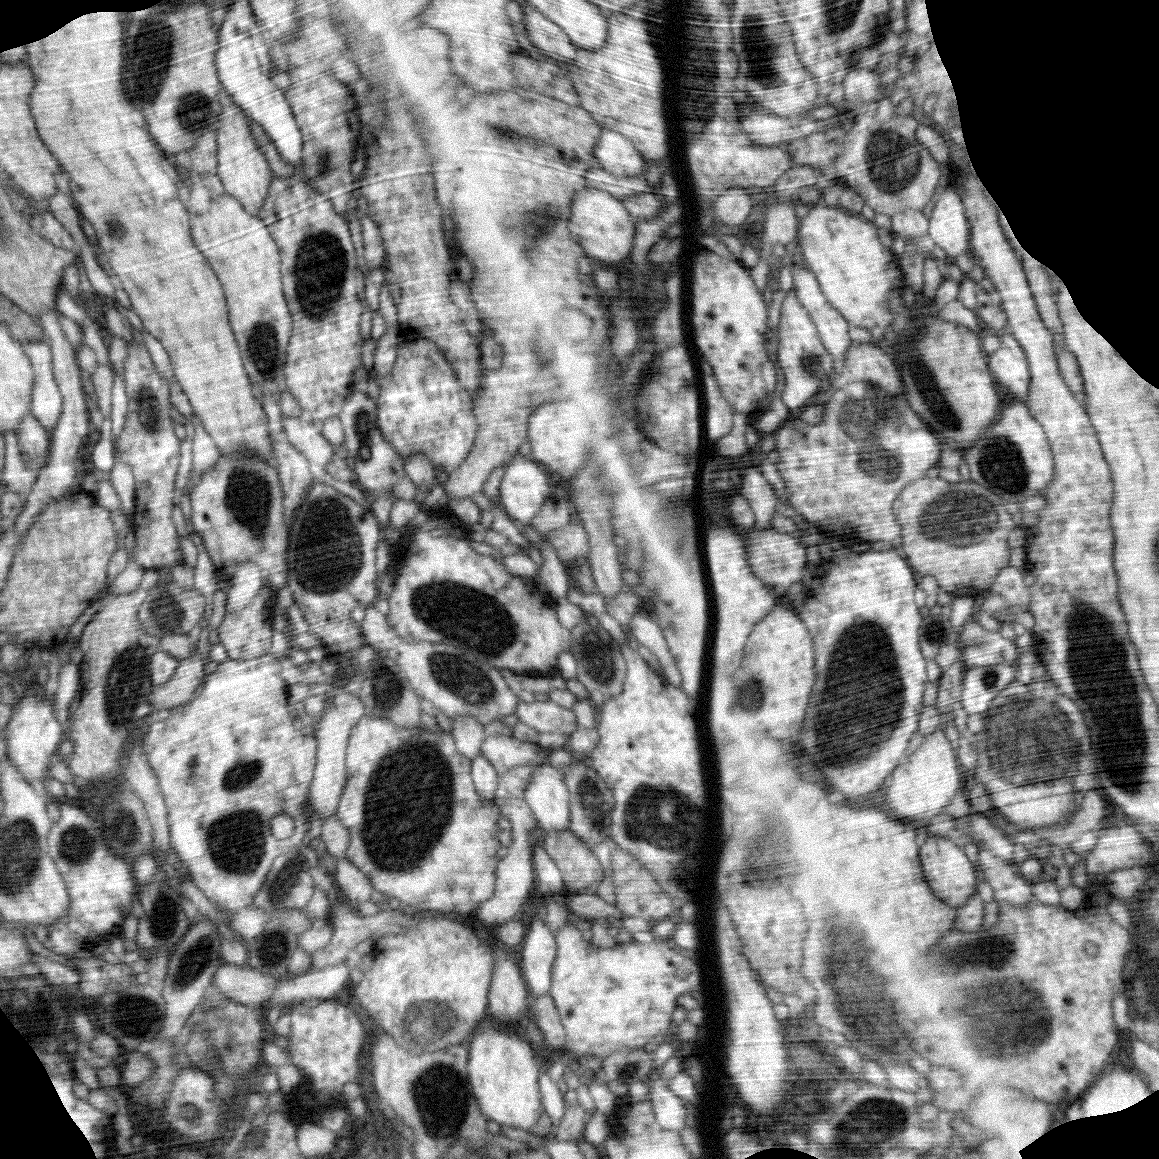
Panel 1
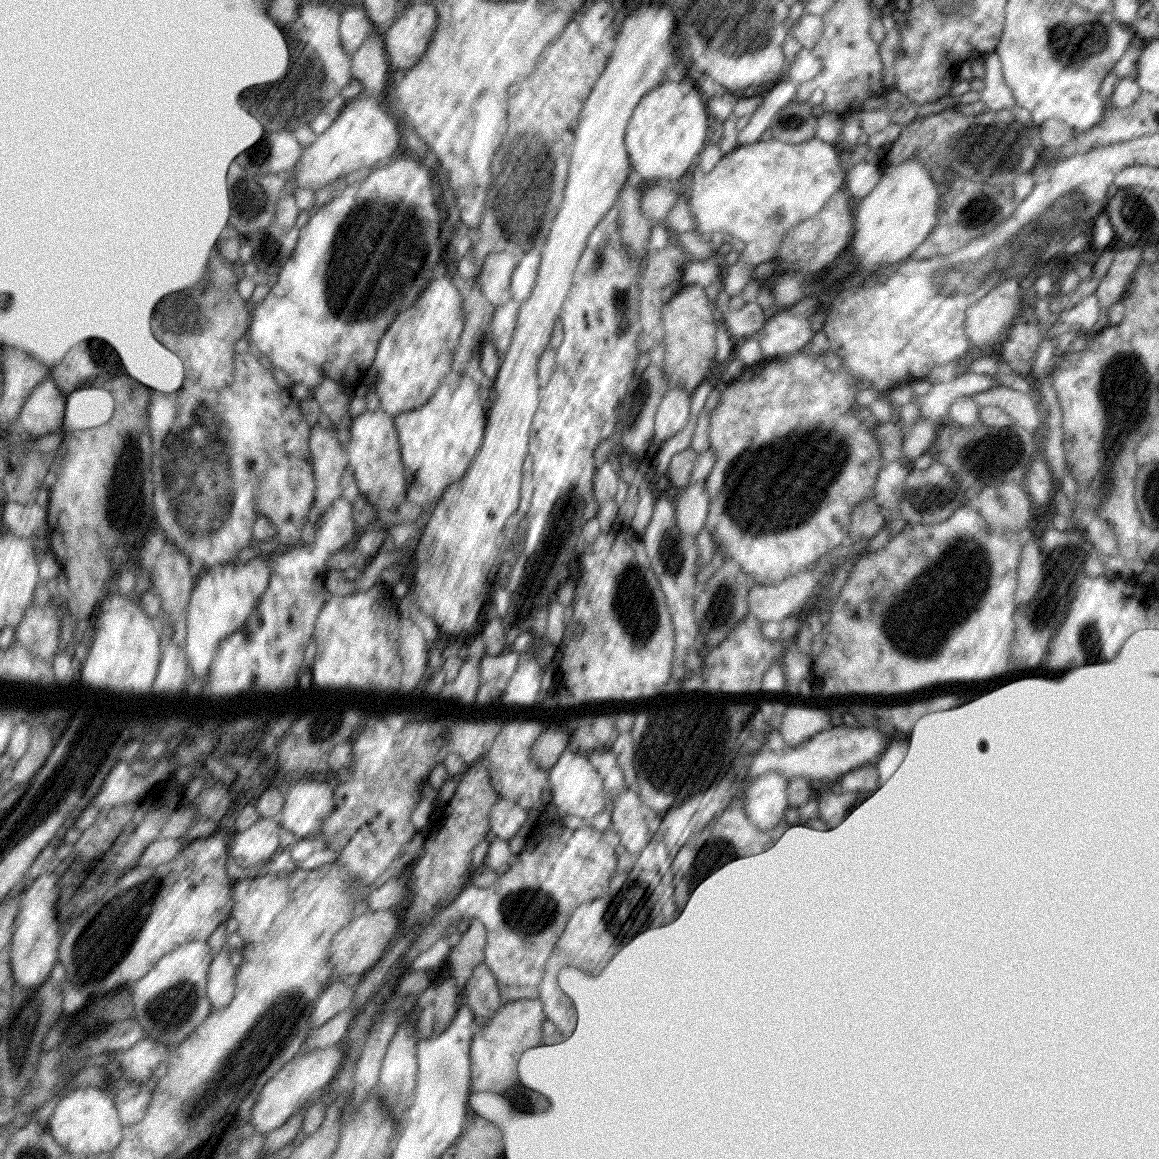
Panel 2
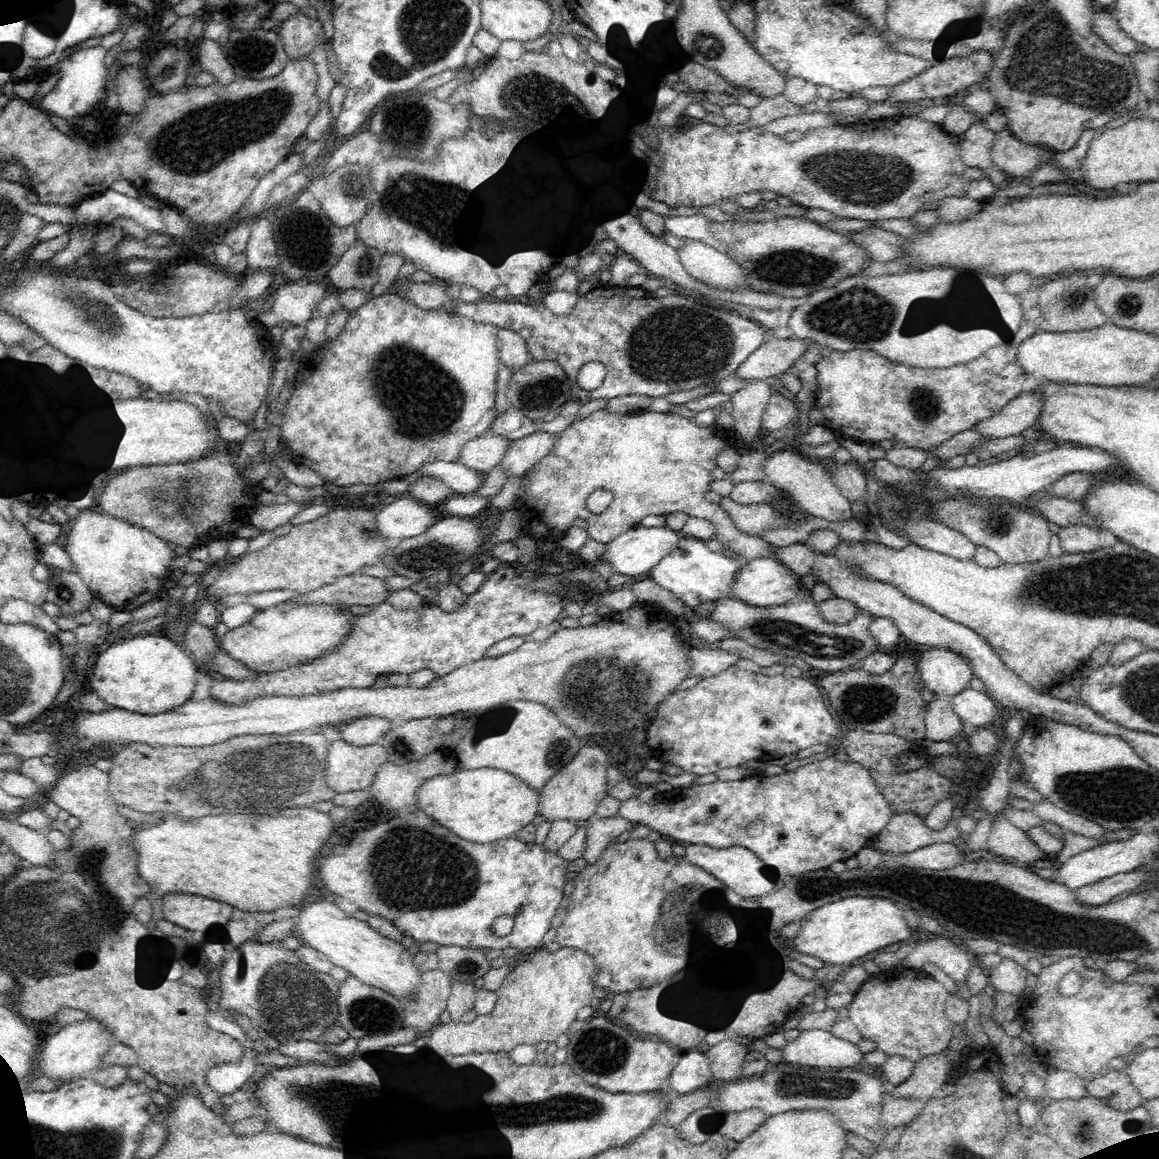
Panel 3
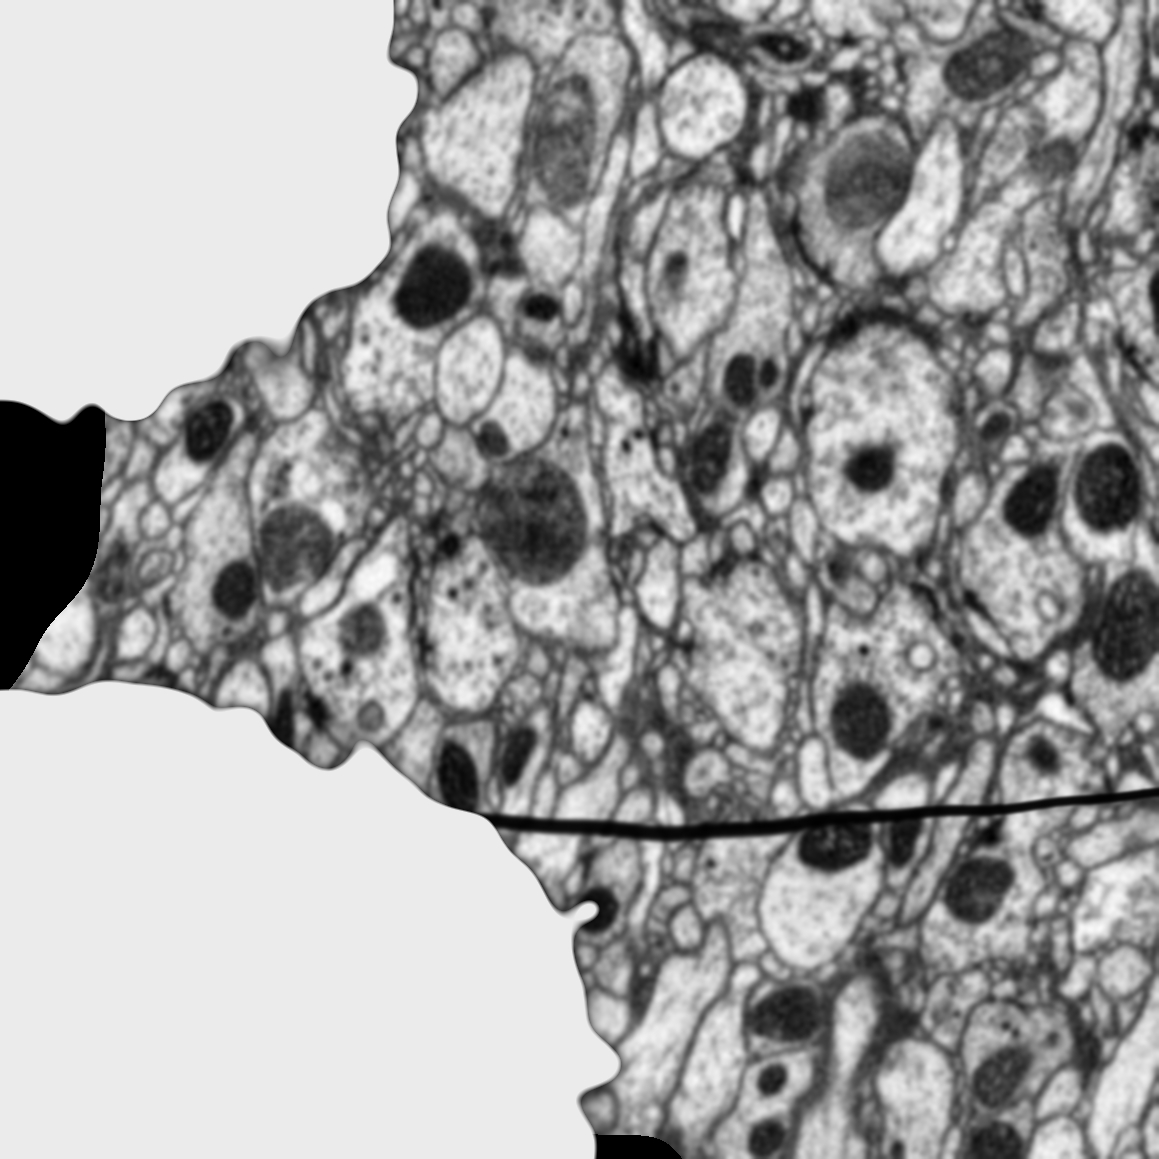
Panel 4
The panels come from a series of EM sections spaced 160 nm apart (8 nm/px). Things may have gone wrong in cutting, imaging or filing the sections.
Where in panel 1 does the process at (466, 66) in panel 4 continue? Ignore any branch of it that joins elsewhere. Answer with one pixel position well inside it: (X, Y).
(948, 875)

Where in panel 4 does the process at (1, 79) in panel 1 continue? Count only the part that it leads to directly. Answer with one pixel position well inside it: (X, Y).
(914, 1081)

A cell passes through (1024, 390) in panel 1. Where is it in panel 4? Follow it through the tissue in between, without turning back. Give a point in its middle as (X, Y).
(156, 523)

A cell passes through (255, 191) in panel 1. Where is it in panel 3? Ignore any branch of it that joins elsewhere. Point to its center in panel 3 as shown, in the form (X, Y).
(1107, 354)

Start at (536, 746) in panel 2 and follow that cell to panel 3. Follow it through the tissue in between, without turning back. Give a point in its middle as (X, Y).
(809, 485)

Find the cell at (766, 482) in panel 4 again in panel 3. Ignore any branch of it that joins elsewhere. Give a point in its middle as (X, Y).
(461, 479)

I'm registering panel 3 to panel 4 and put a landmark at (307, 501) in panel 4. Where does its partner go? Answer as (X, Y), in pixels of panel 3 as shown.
(657, 920)

